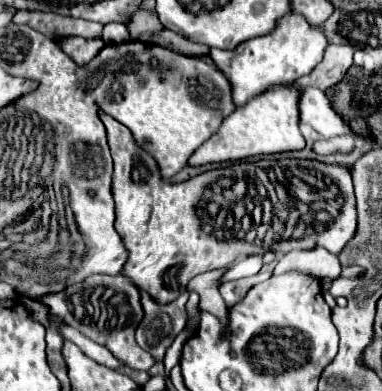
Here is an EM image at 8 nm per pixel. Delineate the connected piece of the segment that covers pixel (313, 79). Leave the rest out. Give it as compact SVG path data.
M329 44L325 50L325 58L311 70L311 74L299 80L301 86L313 86L319 90L327 90L343 80L347 68L353 64L355 48L351 44Z

